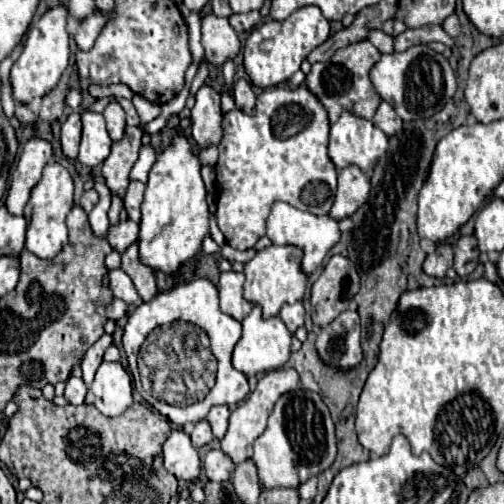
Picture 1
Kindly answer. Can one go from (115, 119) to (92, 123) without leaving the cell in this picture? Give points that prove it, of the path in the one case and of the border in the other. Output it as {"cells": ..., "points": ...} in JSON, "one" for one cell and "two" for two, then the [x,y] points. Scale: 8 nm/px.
{"cells":"two","points":[[102,114],[106,122],[107,132],[109,133],[109,136],[111,137],[111,140],[113,140],[114,143]]}

